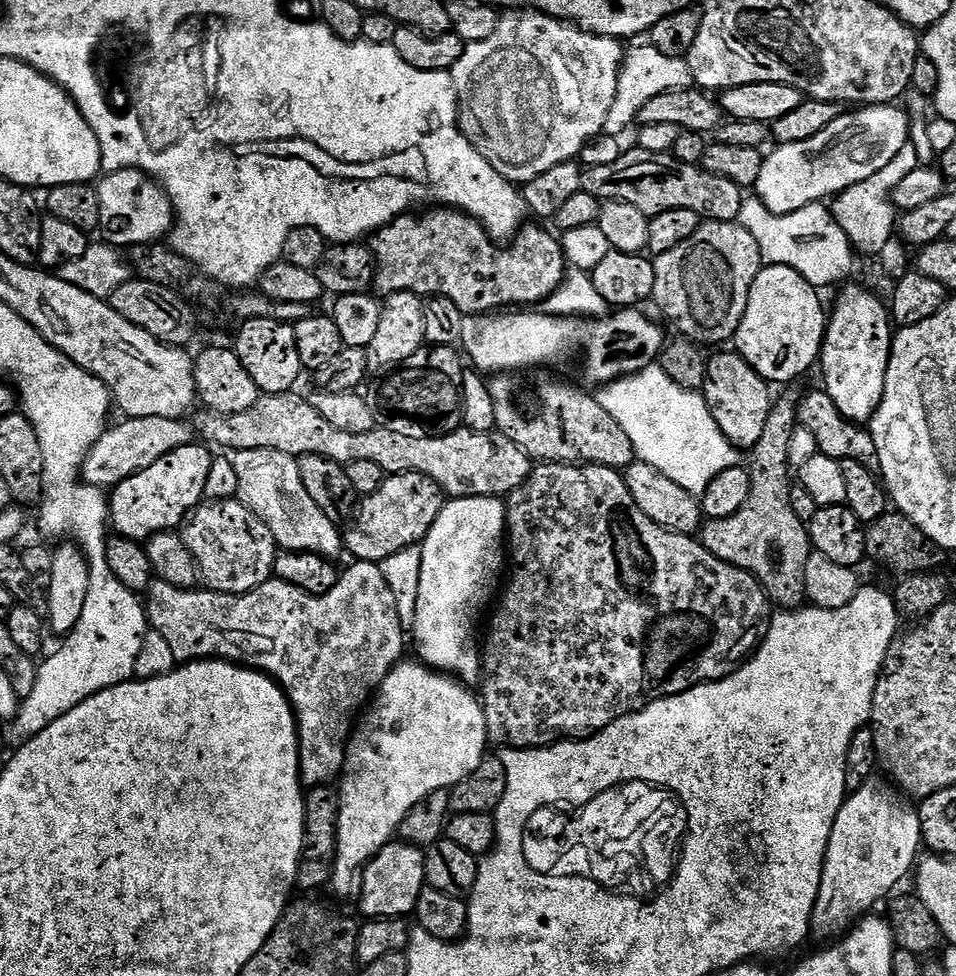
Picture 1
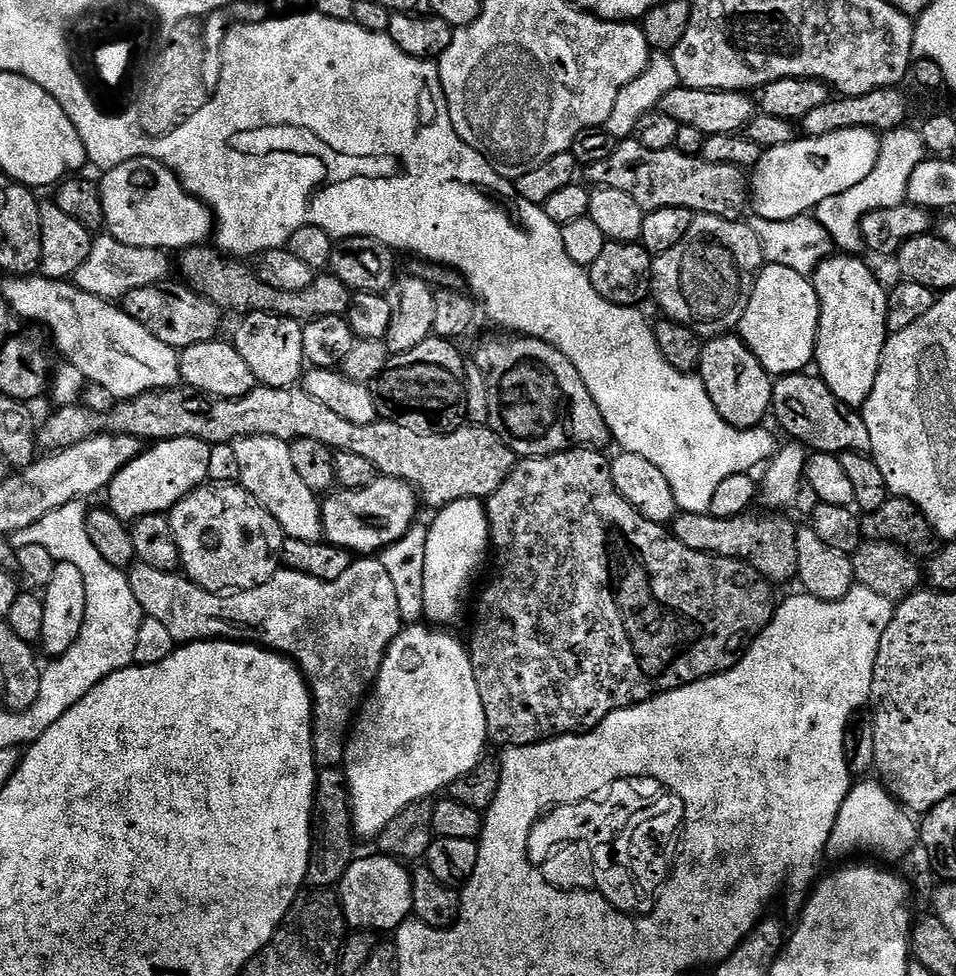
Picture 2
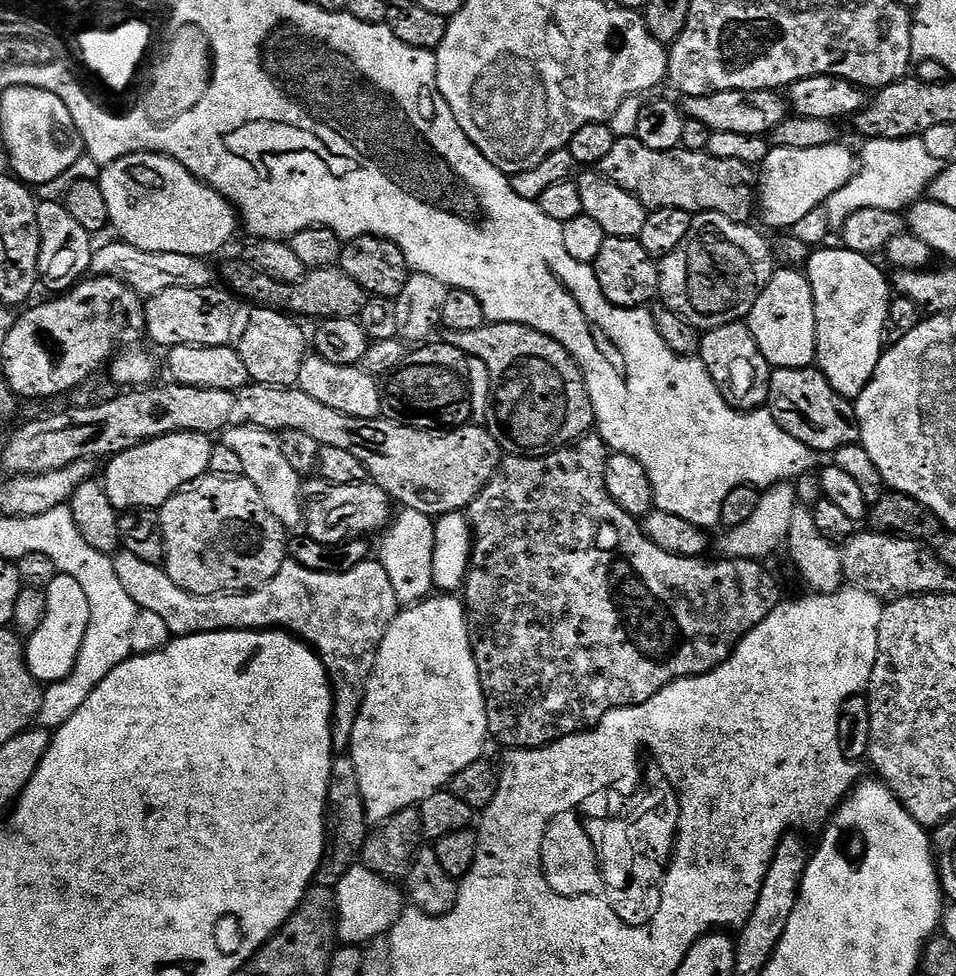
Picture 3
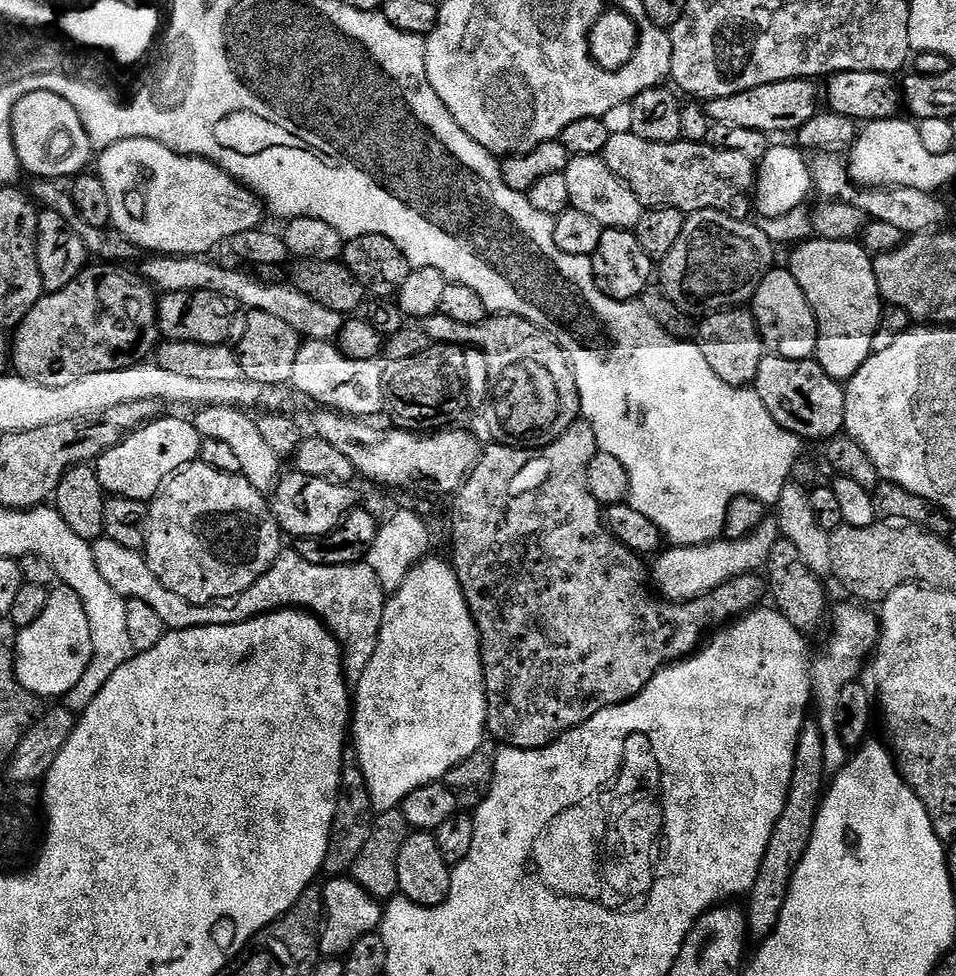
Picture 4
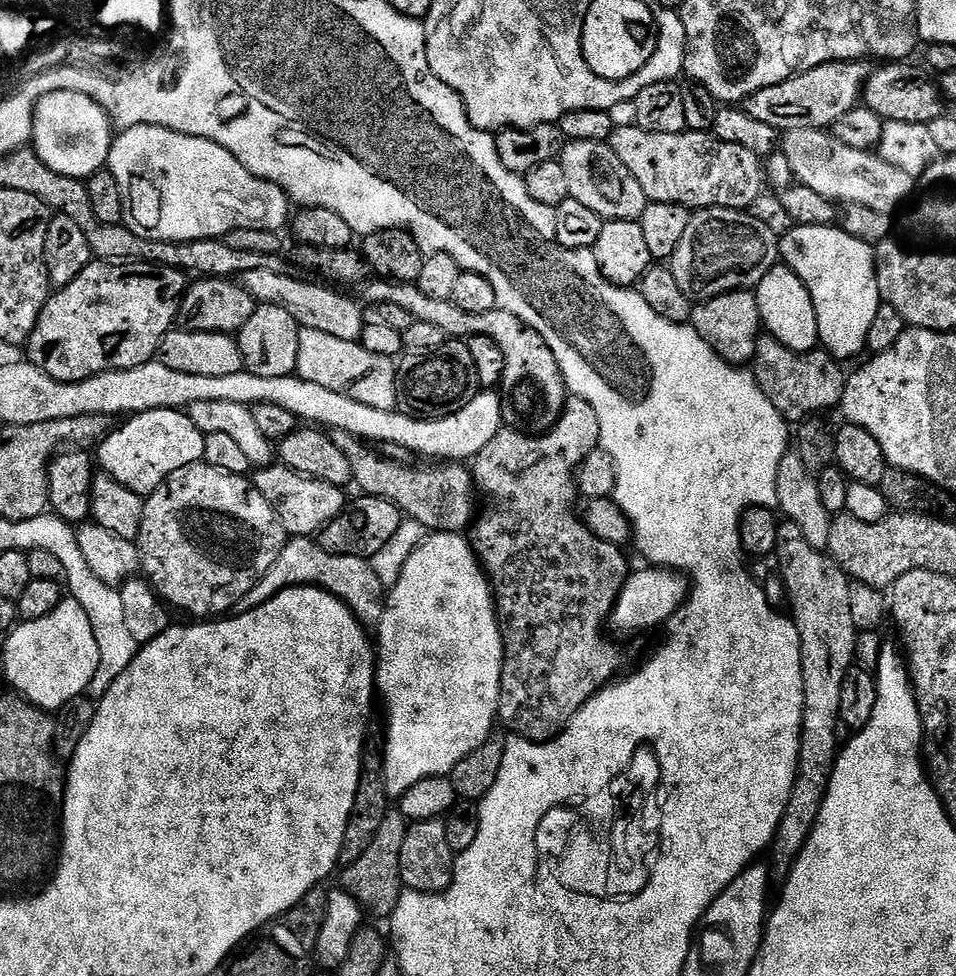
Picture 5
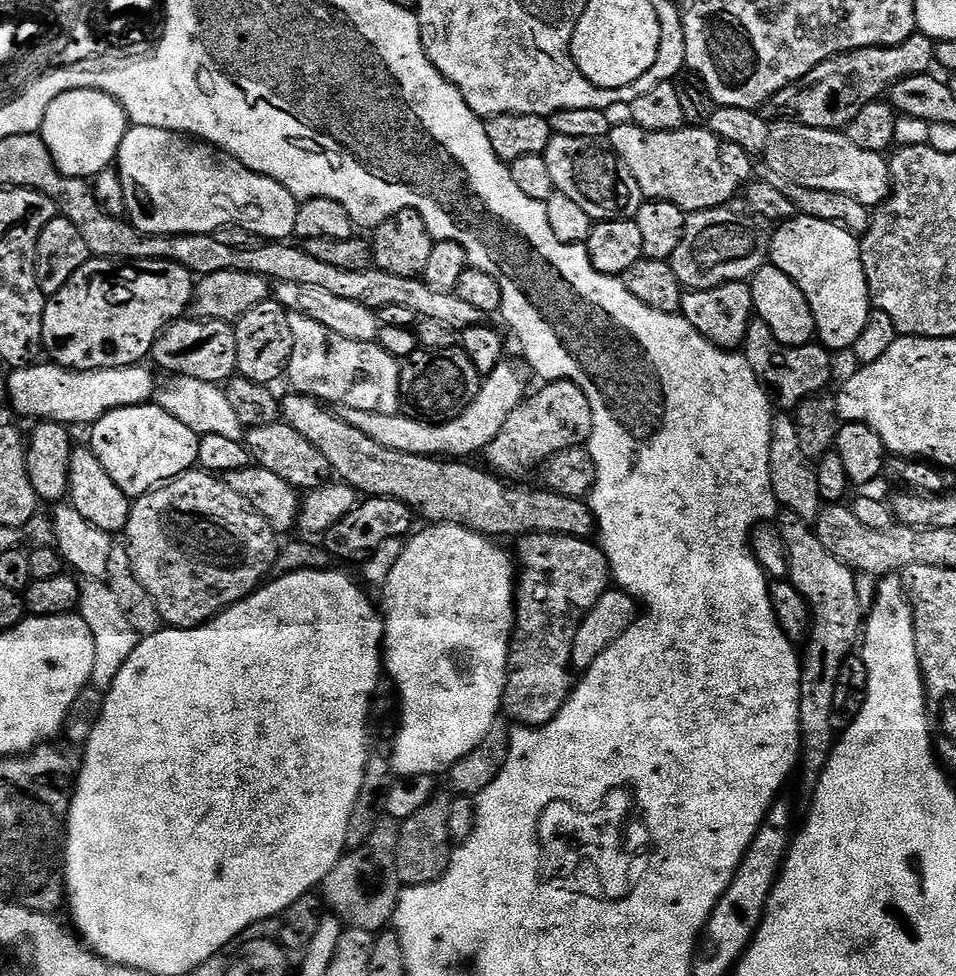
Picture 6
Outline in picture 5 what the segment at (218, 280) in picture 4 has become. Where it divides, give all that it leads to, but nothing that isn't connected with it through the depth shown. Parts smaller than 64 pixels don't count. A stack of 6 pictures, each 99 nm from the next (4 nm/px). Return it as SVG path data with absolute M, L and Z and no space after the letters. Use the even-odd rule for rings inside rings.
M250 270L238 277L238 283L244 291L252 295L257 305L273 304L286 310L286 314L290 314L290 318L296 320L301 328L321 331L322 334L334 334L334 338L359 341L366 321L361 305L355 299L352 301L348 296L339 296L335 287L325 286L299 275L288 275L274 270Z

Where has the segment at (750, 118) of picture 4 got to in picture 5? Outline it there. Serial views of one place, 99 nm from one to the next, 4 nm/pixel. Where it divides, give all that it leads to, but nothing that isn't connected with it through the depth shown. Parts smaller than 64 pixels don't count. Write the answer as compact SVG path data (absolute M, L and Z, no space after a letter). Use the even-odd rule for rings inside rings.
M844 60L841 64L823 64L814 70L806 70L805 72L800 72L797 76L786 78L786 82L778 82L774 86L766 86L762 90L758 90L755 94L748 97L747 100L743 101L742 108L744 111L748 112L750 118L754 118L757 122L762 122L765 126L774 126L777 133L780 134L785 132L793 132L794 130L814 130L815 128L828 130L831 129L834 122L838 122L838 118L842 118L842 114L846 114L846 110L855 108L861 103L864 84L866 81L868 81L869 71L869 65L859 60Z

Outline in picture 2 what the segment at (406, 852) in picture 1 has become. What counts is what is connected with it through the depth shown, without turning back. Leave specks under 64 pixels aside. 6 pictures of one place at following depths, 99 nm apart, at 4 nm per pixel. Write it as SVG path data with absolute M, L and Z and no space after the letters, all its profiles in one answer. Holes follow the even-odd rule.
M375 855L353 859L338 885L340 909L349 929L392 934L412 916L412 872L392 856Z

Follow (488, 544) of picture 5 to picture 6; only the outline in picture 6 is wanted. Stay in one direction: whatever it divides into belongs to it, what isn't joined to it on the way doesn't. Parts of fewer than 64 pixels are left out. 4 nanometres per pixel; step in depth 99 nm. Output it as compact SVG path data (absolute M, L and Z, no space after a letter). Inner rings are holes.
M553 380L540 387L544 388L538 389L533 396L531 393L516 407L514 414L506 418L502 430L494 434L494 442L490 442L482 453L483 459L488 459L487 467L501 477L524 476L528 468L539 469L554 454L588 443L594 427L590 398L569 380ZM532 532L528 536L521 536L515 541L516 552L514 551L514 560L518 565L518 575L516 577L516 623L512 629L512 641L508 644L508 677L504 687L503 711L508 712L508 716L516 726L525 728L543 728L552 719L560 713L562 706L568 700L568 696L574 687L574 669L572 666L572 647L574 646L574 634L578 626L586 618L586 614L596 605L598 598L602 594L610 591L610 581L612 580L612 571L608 568L608 559L599 543L591 539L580 540L577 536L563 536L562 534L542 534L541 532Z

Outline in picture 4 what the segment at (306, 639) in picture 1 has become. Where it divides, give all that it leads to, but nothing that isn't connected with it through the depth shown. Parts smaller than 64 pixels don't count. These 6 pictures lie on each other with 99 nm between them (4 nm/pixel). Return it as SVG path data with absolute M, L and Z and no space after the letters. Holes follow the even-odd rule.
M101 538L92 544L94 562L98 565L98 574L102 574L106 586L111 586L114 594L118 594L124 600L137 600L146 602L146 606L152 607L162 618L165 629L179 630L182 628L205 628L206 626L218 626L219 624L237 624L243 620L252 620L256 616L265 616L267 612L278 612L281 608L298 608L305 612L311 612L325 624L332 637L340 644L340 650L344 653L344 674L349 681L355 682L362 678L366 666L370 666L370 658L374 658L374 650L378 650L380 641L380 631L382 630L382 614L386 603L386 593L378 582L378 574L370 570L367 562L358 564L347 564L346 566L314 566L314 562L306 562L295 550L281 551L280 557L250 586L250 590L242 590L234 598L225 600L215 600L212 604L191 604L186 602L186 598L181 598L179 594L166 590L158 578L154 578L154 570L150 570L148 559L143 551L135 552L126 550L126 546L118 542Z

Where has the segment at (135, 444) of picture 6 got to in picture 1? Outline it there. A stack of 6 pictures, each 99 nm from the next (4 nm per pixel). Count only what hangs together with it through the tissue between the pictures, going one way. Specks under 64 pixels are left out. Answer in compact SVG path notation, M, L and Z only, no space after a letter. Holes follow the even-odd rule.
M193 442L158 458L154 466L146 466L138 474L126 478L110 492L110 524L119 535L128 540L147 542L154 534L171 532L179 529L187 521L193 508L199 508L204 500L206 490L206 474L210 474L210 466L214 459L213 453L203 443Z

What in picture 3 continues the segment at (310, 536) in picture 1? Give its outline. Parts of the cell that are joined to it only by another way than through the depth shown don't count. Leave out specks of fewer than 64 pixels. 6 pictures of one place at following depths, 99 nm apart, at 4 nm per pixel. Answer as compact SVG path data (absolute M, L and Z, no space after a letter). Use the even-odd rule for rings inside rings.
M238 426L224 429L222 443L238 454L244 477L258 486L258 494L262 494L262 502L266 502L270 514L274 514L274 518L278 518L278 522L282 522L285 528L299 529L304 518L304 510L300 506L302 476L282 455L279 435L254 426Z

